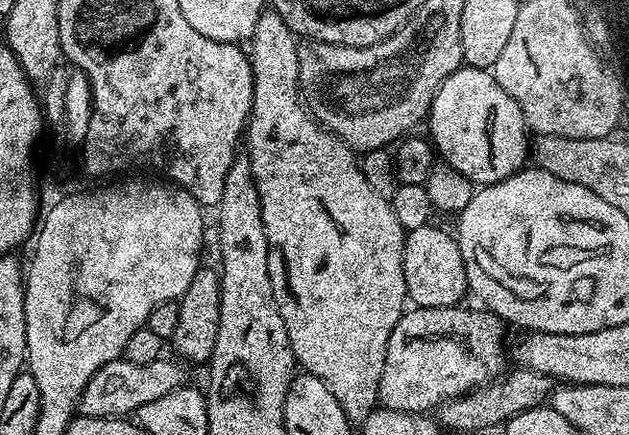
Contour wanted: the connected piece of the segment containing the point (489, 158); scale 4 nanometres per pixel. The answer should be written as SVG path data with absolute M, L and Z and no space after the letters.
M460 67L449 75L431 103L430 121L429 137L438 156L448 165L457 167L457 171L476 186L492 185L524 168L523 112L499 86L494 72Z

